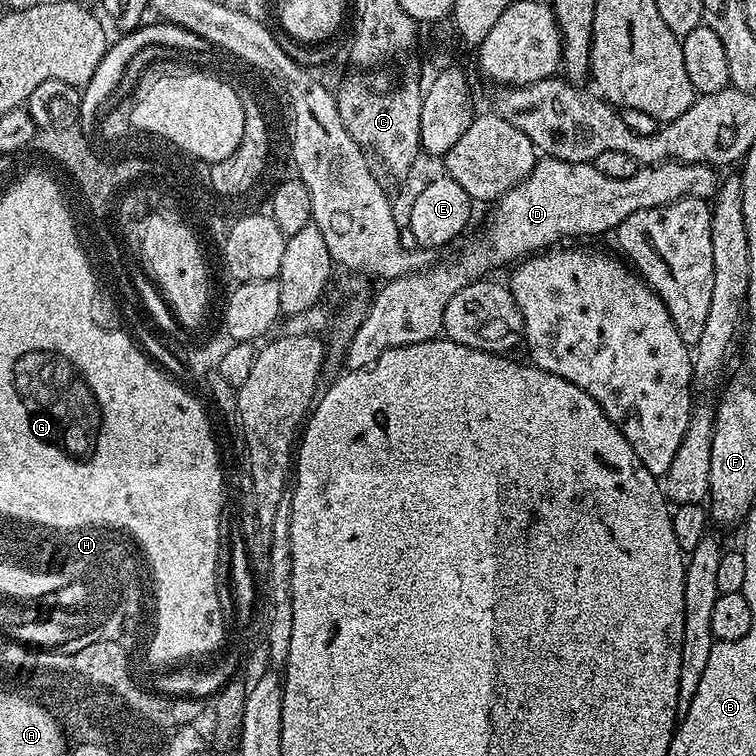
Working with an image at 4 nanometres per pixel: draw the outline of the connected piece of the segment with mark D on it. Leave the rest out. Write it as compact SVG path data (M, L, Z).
M553 156L537 159L534 170L530 170L528 177L495 201L493 208L496 209L488 220L488 228L482 229L480 236L470 241L457 254L456 260L444 260L436 265L433 263L418 272L411 272L402 278L394 278L379 285L380 289L377 290L372 305L367 305L364 317L360 320L356 333L350 338L348 349L344 351L343 367L348 370L369 368L386 350L414 346L418 342L437 339L444 330L444 311L450 298L454 298L454 294L458 294L458 290L462 290L466 285L485 279L491 273L488 272L491 268L498 268L508 263L511 265L531 254L551 249L563 241L560 240L563 236L600 236L603 232L615 233L618 225L638 210L676 206L687 201L684 200L687 196L692 202L704 202L715 197L718 187L716 172L715 167L707 164L665 162L637 167L636 172L630 174L630 178L623 180L606 178L606 174L601 174L592 163L566 162Z

